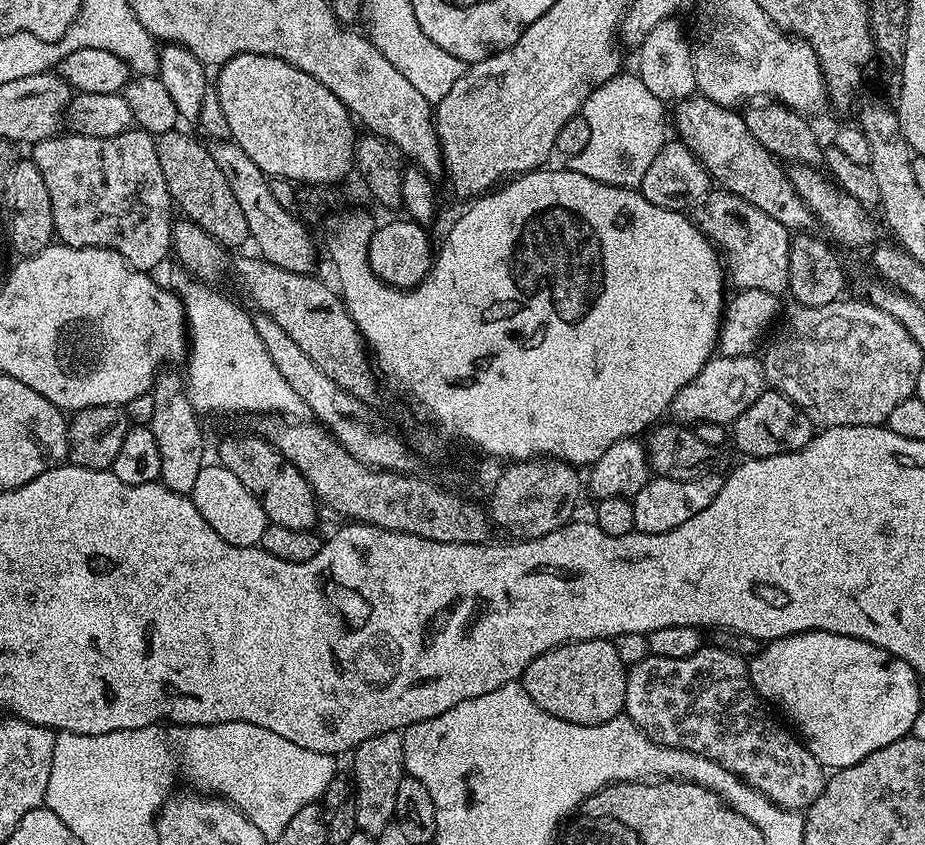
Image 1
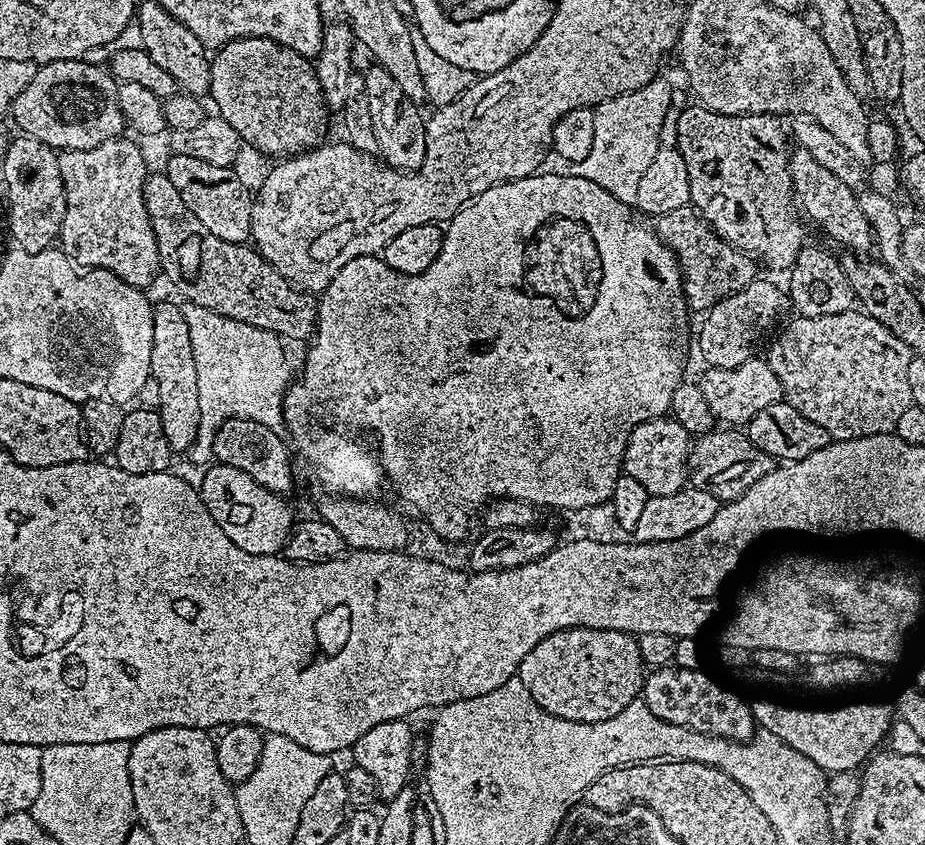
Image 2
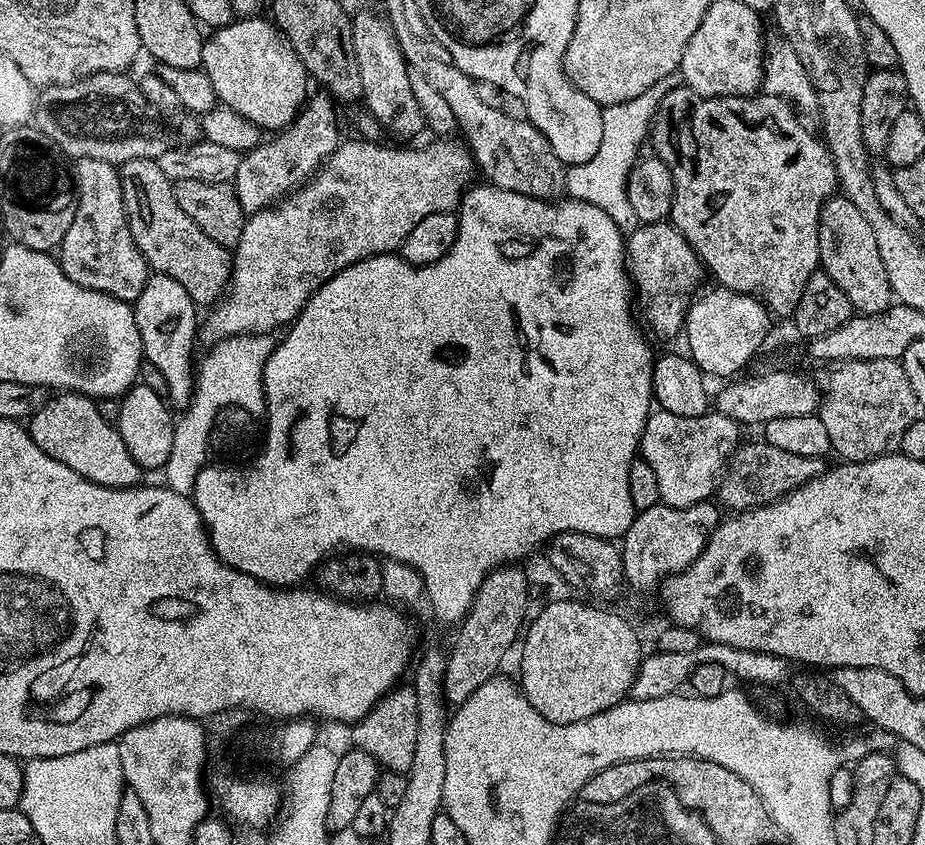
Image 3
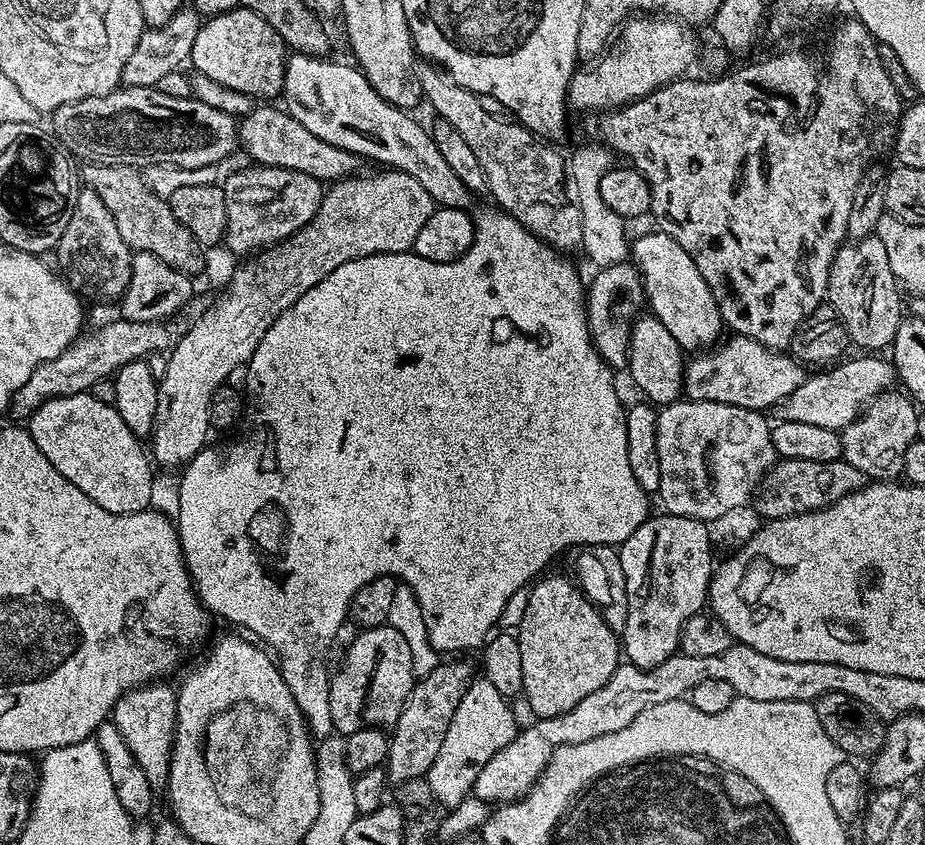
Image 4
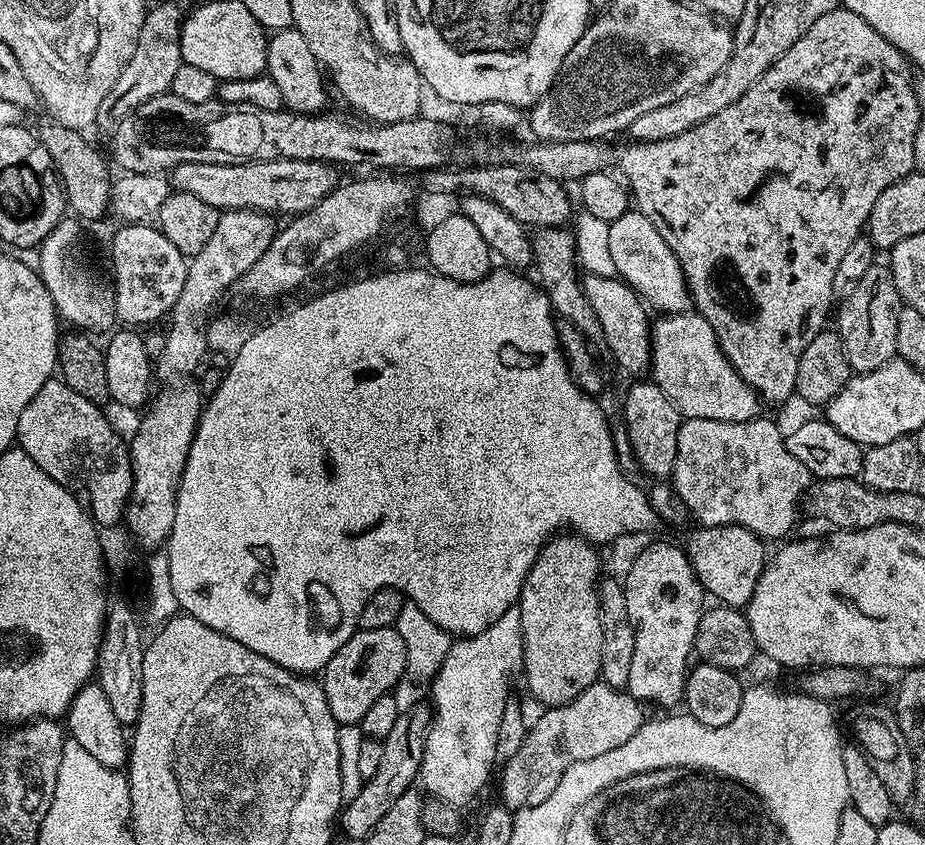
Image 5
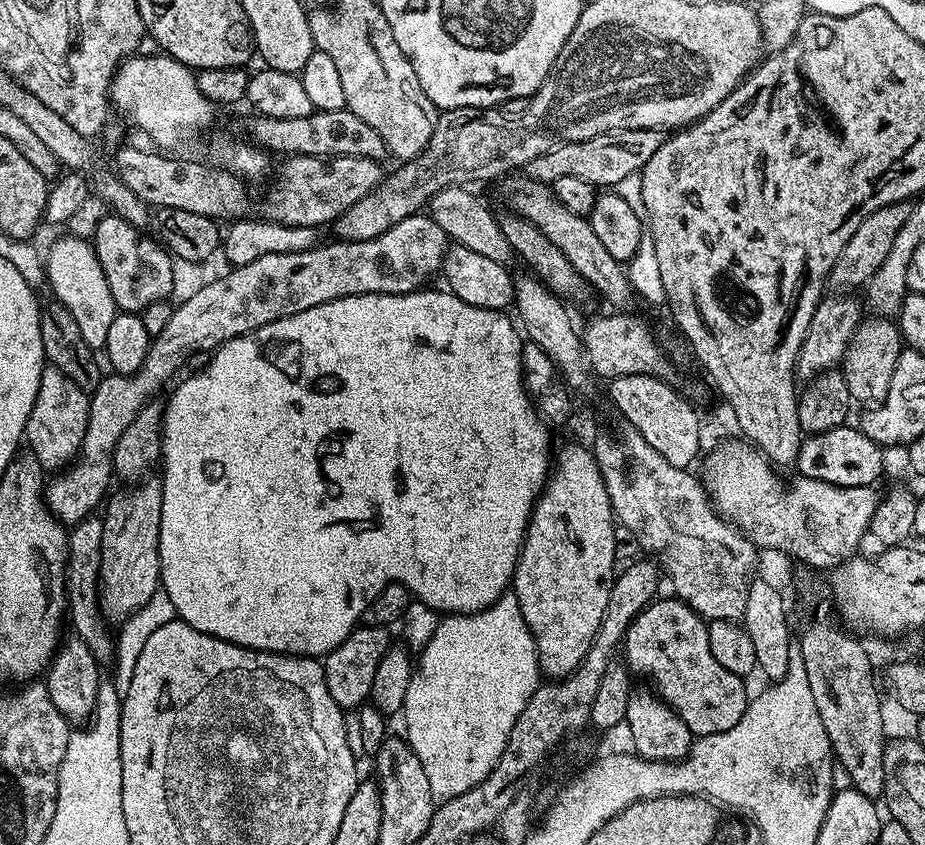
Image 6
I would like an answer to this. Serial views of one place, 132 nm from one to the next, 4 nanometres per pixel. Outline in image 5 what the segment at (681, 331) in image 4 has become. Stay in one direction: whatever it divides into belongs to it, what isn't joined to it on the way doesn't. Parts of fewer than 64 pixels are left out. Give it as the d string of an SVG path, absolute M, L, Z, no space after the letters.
M630 208L622 217L611 221L608 228L609 251L621 280L630 285L649 307L658 309L659 313L672 315L689 311L691 296L681 264L657 227L639 209Z

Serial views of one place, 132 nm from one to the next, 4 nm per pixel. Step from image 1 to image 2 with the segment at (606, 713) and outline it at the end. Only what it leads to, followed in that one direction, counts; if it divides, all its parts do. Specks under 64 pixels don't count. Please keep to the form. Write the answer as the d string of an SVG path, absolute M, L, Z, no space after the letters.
M567 628L561 632L550 634L550 638L542 638L526 658L522 658L518 678L526 690L530 690L530 698L542 706L550 715L566 718L570 722L606 722L606 718L614 718L630 706L630 702L641 695L646 665L639 654L637 637L627 632L614 630L594 630L593 628Z

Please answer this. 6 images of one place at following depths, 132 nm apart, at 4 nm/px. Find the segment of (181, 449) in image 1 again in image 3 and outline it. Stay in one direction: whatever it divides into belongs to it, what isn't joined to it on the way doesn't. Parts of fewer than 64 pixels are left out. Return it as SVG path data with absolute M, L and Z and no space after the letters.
M161 272L149 275L142 294L134 301L138 334L142 334L145 361L153 363L166 378L167 399L183 410L192 403L194 395L194 364L192 368L192 339L198 336L198 306L186 294L186 289L174 278Z

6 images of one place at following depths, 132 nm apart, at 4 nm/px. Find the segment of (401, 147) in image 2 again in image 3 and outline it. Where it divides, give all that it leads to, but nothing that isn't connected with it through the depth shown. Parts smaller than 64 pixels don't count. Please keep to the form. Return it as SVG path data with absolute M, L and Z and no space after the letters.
M364 8L361 12L351 13L354 38L354 58L358 58L358 74L362 74L362 104L372 117L380 123L385 133L393 132L396 136L416 136L425 131L426 125L422 118L422 110L418 110L418 102L414 98L414 90L410 90L409 66L402 50L392 33L387 19L379 11L371 12Z

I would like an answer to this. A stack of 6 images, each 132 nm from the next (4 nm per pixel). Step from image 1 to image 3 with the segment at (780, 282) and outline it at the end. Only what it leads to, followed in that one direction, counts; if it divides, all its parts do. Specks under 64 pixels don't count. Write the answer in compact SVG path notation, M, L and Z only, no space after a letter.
M661 222L658 224L641 224L626 236L626 255L630 265L631 275L638 285L638 292L644 295L644 316L648 319L647 331L653 337L661 336L664 340L672 340L676 335L681 335L685 327L685 320L688 308L691 307L694 297L701 291L704 276L706 277L706 267L700 256L686 242L686 238L676 229L676 225L671 222Z

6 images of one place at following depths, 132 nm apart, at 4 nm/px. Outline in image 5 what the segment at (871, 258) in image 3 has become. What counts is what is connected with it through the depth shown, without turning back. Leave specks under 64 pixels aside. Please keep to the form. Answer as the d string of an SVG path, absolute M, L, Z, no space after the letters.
M874 262L866 274L862 274L858 286L843 297L840 308L840 341L846 350L848 367L853 373L859 374L878 370L889 364L897 355L898 314L902 301L898 294L898 286L894 286L891 267L887 263Z

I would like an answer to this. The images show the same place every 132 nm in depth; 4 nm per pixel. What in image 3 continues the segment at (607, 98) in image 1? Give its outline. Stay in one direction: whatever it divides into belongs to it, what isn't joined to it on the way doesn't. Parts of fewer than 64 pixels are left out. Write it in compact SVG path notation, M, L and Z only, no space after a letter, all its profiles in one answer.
M670 75L662 82L650 86L646 94L630 98L630 102L607 105L602 114L602 146L598 146L598 154L590 158L590 162L571 165L564 173L563 191L571 199L590 202L598 206L598 210L606 210L606 214L614 218L616 225L625 234L641 225L638 214L634 214L634 206L630 206L628 176L641 155L640 147L649 139L650 129L660 112L664 96L674 91L676 87L678 87L677 77Z

